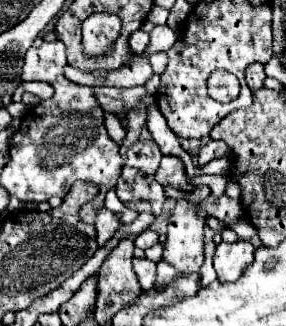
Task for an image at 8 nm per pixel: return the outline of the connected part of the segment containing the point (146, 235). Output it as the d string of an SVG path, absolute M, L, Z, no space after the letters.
M145 230L135 238L135 246L141 250L147 250L151 246L155 246L159 242L159 234L155 234L153 230Z

